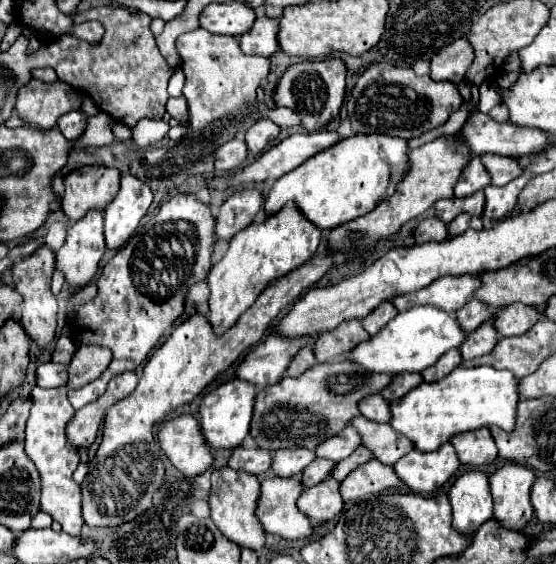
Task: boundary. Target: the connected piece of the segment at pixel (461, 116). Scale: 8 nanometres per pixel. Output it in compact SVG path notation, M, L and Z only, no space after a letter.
M470 83L470 86L472 96L470 101L464 101L460 109L452 113L444 125L424 133L419 137L410 139L409 148L411 150L427 142L431 142L438 137L452 136L461 129L461 127L465 124L471 109L479 104L479 88L474 83Z

